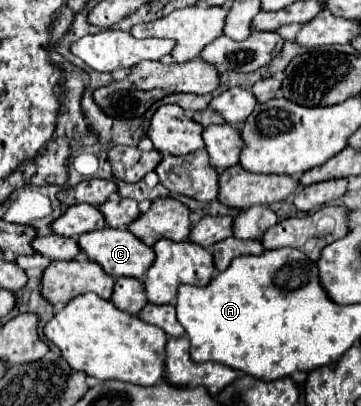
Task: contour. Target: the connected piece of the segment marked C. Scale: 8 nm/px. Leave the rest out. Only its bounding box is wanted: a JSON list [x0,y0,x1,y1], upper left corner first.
[79,229,153,279]

